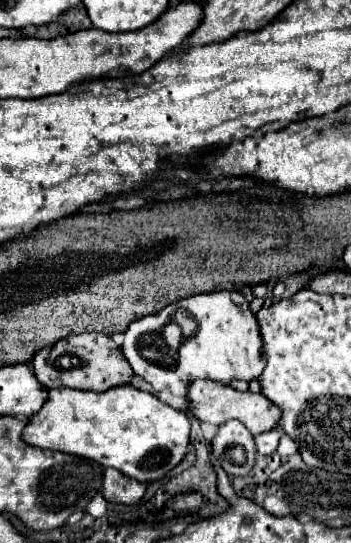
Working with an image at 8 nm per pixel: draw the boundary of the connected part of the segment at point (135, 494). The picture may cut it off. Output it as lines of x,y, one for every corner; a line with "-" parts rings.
105,469
103,473
103,497
109,503
137,503
143,495
147,485
141,481
133,481
131,477
119,473
117,469

